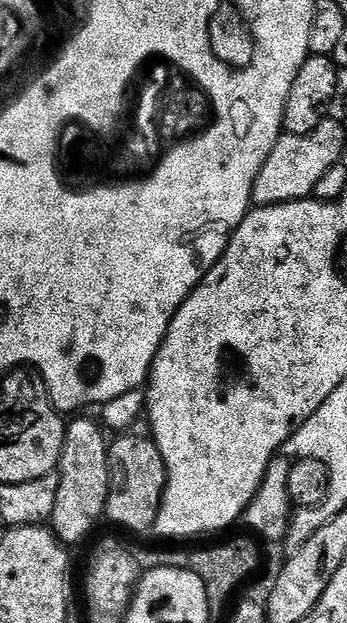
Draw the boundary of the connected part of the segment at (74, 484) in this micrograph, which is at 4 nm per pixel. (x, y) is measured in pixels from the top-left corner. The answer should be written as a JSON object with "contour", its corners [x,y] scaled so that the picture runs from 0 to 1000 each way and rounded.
{"contour":[[[216,671],[193,681],[193,695],[187,697],[187,709],[182,711],[182,732],[170,737],[170,748],[164,753],[164,762],[170,766],[170,778],[164,780],[164,807],[153,811],[153,825],[147,827],[141,836],[141,846],[150,854],[156,854],[161,864],[176,868],[184,875],[207,876],[205,873],[228,873],[262,852],[274,848],[274,839],[288,833],[300,833],[303,823],[308,820],[308,801],[314,799],[314,729],[308,721],[314,717],[314,700],[303,692],[303,687],[282,673],[271,674],[228,674],[239,671]]]}

